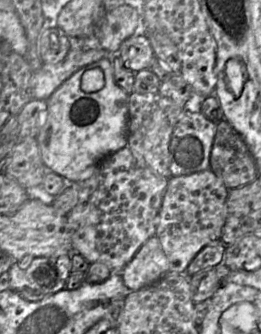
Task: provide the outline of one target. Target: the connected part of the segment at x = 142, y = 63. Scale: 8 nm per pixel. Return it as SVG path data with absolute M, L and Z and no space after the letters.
M134 34L124 40L117 52L123 66L134 73L150 69L154 52L146 34Z

